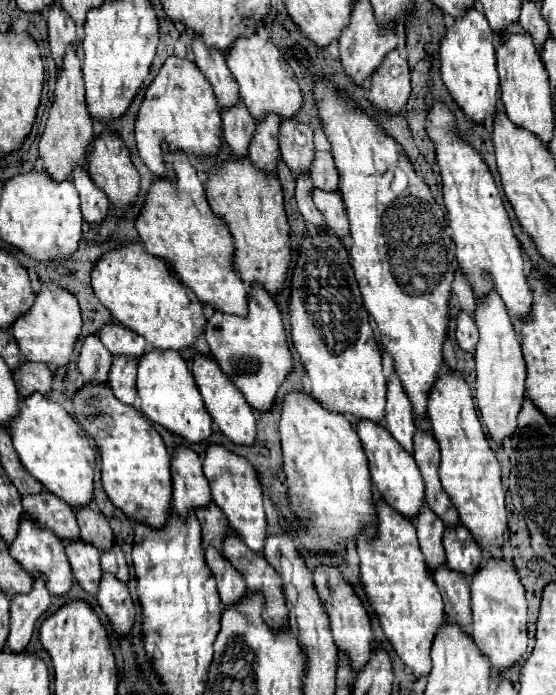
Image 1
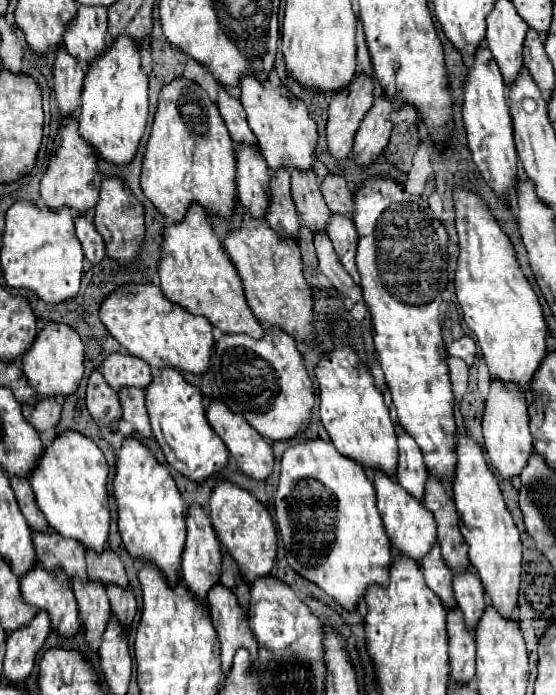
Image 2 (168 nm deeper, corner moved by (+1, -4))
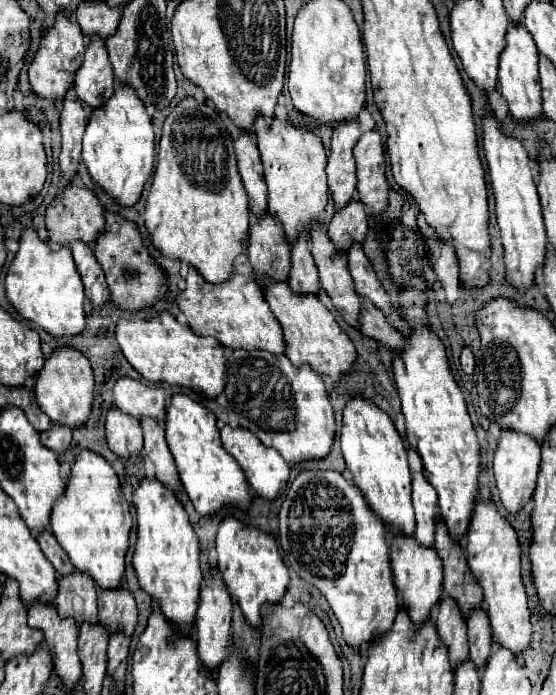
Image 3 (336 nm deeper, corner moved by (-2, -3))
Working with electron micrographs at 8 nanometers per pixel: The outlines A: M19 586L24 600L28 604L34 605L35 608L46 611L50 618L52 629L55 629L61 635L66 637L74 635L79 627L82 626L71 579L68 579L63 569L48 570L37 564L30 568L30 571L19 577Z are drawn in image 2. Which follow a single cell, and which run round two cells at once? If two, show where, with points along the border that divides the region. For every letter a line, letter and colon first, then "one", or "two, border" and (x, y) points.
A: one

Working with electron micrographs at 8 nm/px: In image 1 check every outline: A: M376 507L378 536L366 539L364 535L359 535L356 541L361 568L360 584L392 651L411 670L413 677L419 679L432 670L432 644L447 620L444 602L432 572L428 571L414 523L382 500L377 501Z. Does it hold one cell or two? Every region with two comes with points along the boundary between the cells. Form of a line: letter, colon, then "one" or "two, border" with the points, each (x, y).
A: one

